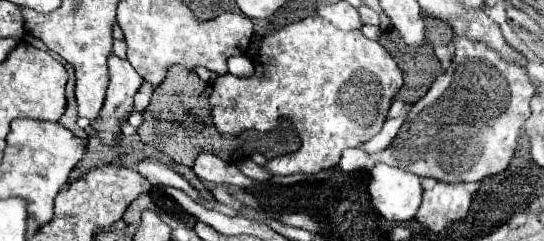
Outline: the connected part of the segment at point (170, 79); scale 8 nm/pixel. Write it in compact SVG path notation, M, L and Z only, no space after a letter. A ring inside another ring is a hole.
M171 66L167 70L167 78L161 86L153 92L151 104L147 110L143 110L143 124L137 128L141 140L149 146L155 146L159 152L167 154L171 160L193 166L195 158L201 152L211 152L225 162L237 164L245 158L249 158L255 152L261 152L267 158L293 154L299 150L301 142L299 138L285 138L281 140L277 132L257 132L257 130L243 130L239 134L219 134L215 130L213 118L211 118L211 84L203 82L193 70L187 70L185 66ZM177 92L177 96L173 96Z

